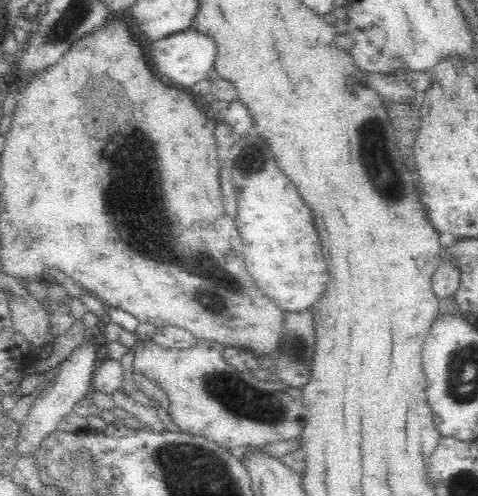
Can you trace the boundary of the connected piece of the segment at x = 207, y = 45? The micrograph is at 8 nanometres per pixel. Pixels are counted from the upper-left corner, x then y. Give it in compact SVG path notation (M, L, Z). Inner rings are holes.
M187 29L171 36L152 42L148 48L148 56L158 72L158 76L166 76L172 84L184 90L191 89L198 82L208 78L208 72L216 62L216 43L212 37L206 37L193 29Z

